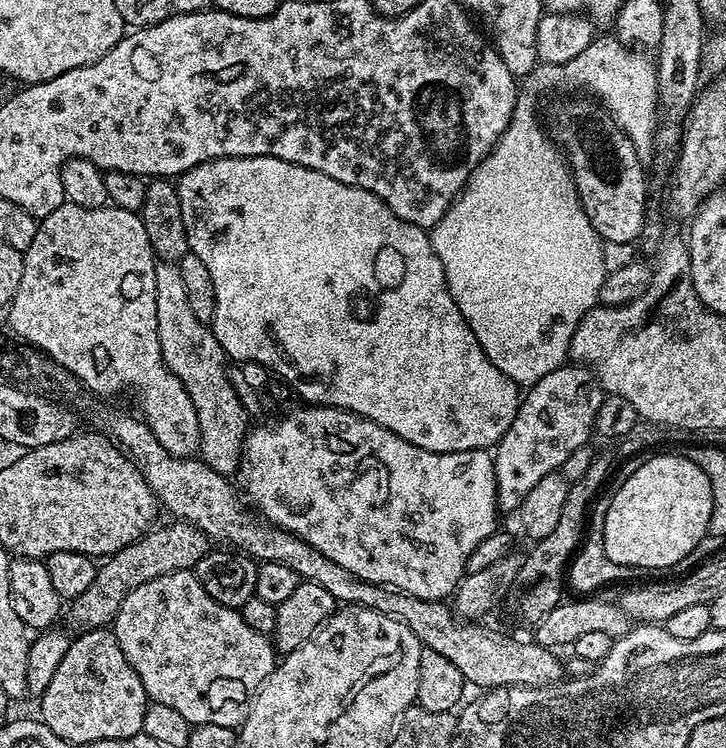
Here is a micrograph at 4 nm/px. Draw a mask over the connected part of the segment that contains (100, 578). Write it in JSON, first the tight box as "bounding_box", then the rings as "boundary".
{"bounding_box":[66,521,212,630],"boundary":[[[173,521],[172,524],[160,528],[155,527],[144,536],[135,540],[128,547],[107,557],[98,567],[92,585],[69,603],[66,616],[78,630],[99,628],[109,625],[118,612],[118,607],[125,601],[131,590],[153,581],[163,574],[189,571],[211,551],[212,542],[204,531],[184,521]]]}

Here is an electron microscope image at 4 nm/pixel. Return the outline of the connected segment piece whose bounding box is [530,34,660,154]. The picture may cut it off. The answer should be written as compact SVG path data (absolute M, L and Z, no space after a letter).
M597 35L596 39L565 64L545 64L531 73L530 81L538 91L547 88L585 88L604 109L616 120L616 125L634 142L637 152L647 154L652 148L652 140L657 139L656 108L660 104L660 91L656 81L657 65L647 51L628 47L615 35Z

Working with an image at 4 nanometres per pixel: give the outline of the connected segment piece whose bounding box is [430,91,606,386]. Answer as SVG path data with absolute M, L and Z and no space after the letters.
M521 91L517 95L510 126L506 126L502 138L498 138L498 142L492 147L487 158L472 171L470 178L464 183L464 189L456 195L444 217L431 228L430 235L434 254L438 254L438 262L442 262L450 298L454 298L454 302L458 306L462 318L466 318L470 330L474 330L474 338L478 338L478 346L482 346L486 358L490 358L490 362L494 362L494 366L498 366L498 370L502 370L502 374L506 374L506 378L510 378L521 386L531 386L537 384L542 378L546 378L546 374L550 374L569 359L574 330L578 330L578 322L582 322L582 318L591 308L597 307L600 298L606 275L605 243L594 230L590 218L586 218L586 210L580 201L576 184L572 181L572 169L569 168L563 151L549 139L542 124L536 121L536 96L534 93Z

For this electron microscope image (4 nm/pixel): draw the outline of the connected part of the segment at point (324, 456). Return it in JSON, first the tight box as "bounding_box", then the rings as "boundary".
{"bounding_box":[238,404,497,601],"boundary":[[[308,404],[296,408],[293,412],[285,414],[281,420],[276,420],[272,425],[264,424],[261,428],[253,427],[244,438],[244,454],[238,469],[239,475],[244,475],[243,491],[248,491],[247,499],[253,500],[255,511],[263,516],[269,524],[276,524],[279,528],[285,528],[290,534],[302,538],[314,550],[326,554],[330,562],[338,562],[350,574],[358,574],[366,582],[386,584],[390,588],[397,588],[414,598],[426,598],[427,600],[447,601],[456,591],[461,580],[466,575],[466,562],[470,554],[474,554],[474,546],[482,542],[492,532],[497,531],[496,515],[496,475],[494,474],[494,456],[491,451],[475,448],[474,450],[458,450],[457,452],[431,452],[422,450],[368,420],[365,416],[359,416],[353,412],[347,412],[345,408],[327,408],[325,404]]]}

